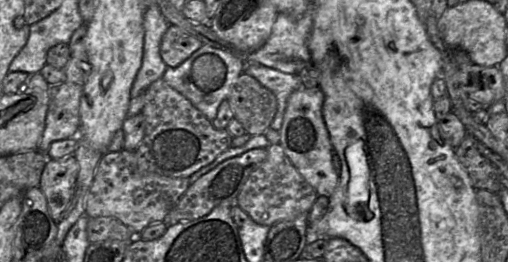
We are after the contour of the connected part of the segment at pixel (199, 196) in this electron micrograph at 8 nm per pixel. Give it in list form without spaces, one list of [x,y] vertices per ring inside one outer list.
[[[255,148],[241,155],[228,158],[191,183],[181,199],[173,209],[166,215],[164,222],[167,227],[179,222],[191,221],[208,215],[219,205],[232,206],[241,191],[251,170],[267,156],[265,148]]]

